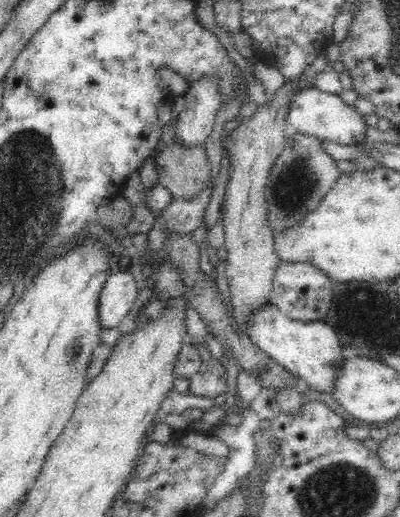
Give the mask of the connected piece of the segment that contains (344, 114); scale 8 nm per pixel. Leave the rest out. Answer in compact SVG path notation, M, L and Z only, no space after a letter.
M313 86L301 88L295 95L291 95L286 118L294 132L311 135L319 140L327 139L348 146L366 141L364 129L367 125L363 123L360 114L353 107L347 107L339 95L324 93Z

